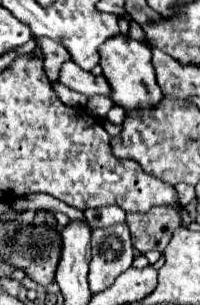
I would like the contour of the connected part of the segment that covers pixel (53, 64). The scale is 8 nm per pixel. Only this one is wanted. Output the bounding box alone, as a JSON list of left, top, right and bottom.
[37,38,71,82]

